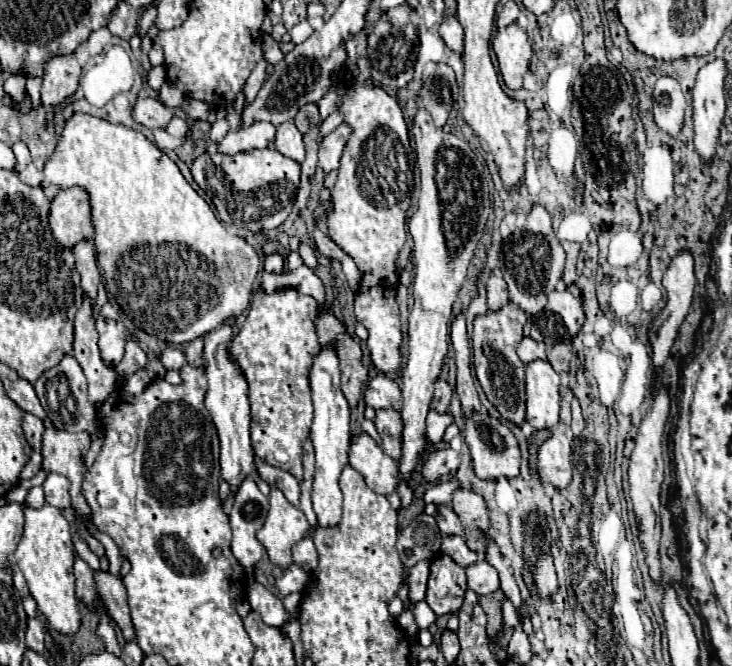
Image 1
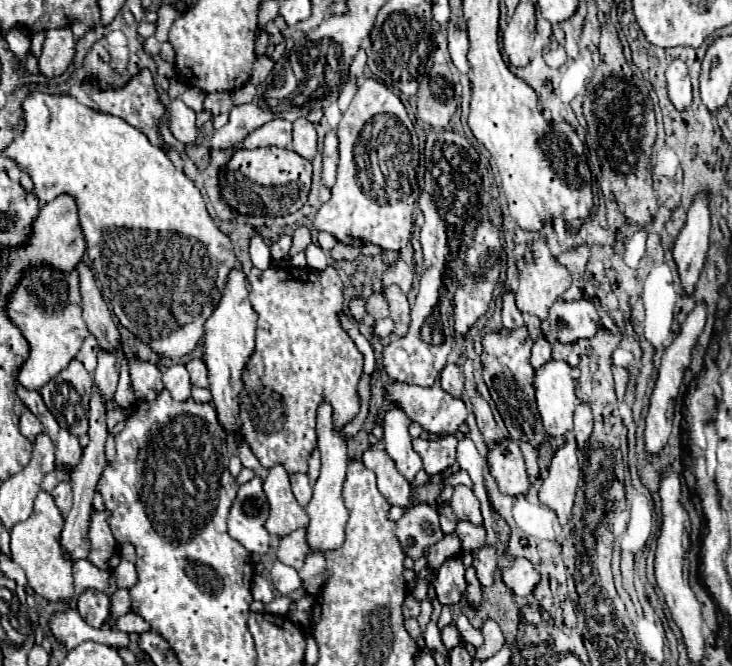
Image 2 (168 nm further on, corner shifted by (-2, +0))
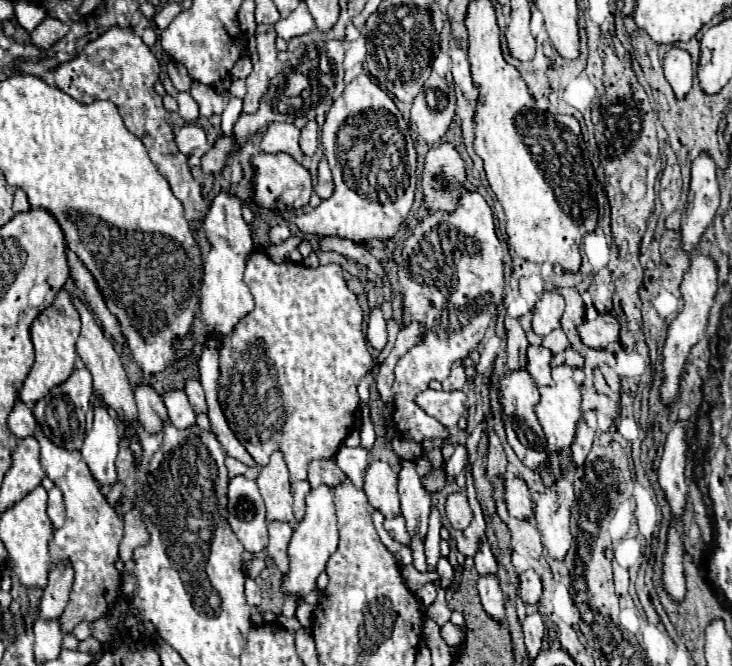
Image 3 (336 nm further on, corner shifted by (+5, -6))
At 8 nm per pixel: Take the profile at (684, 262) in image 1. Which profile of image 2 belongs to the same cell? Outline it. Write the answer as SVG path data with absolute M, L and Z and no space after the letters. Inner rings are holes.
M699 194L689 208L687 222L673 246L673 258L677 264L677 272L685 296L693 294L701 268L705 264L705 254L709 246L709 228L711 228L711 220L709 220L707 194Z

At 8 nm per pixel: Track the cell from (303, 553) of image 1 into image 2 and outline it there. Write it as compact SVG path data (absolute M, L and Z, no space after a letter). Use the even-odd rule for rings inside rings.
M295 530L291 536L279 540L279 550L277 550L277 558L283 564L293 566L295 570L301 570L305 564L305 556L309 554L309 544L307 544L307 532Z

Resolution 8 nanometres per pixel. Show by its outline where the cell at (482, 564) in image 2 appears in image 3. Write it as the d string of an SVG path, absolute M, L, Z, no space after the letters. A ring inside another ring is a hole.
M480 578L478 580L478 590L480 590L480 600L488 616L492 616L496 622L506 622L504 614L504 602L502 602L502 590L498 586L496 578Z

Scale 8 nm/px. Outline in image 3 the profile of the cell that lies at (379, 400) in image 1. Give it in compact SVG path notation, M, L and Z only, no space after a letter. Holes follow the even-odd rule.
M426 390L416 398L418 406L448 428L454 428L466 412L466 394L462 390Z

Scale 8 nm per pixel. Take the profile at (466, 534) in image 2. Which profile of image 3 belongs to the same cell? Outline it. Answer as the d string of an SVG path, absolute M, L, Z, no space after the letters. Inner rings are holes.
M484 540L484 546L480 546L480 554L476 554L474 558L476 562L476 570L480 576L490 576L490 574L496 574L498 572L498 564L496 564L496 558L490 550L490 544Z

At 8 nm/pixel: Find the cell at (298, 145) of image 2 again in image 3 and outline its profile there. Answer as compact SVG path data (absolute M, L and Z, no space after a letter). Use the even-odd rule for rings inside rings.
M310 120L310 122L302 128L300 148L302 148L302 152L304 152L306 156L314 156L316 146L318 146L318 124L316 124L316 120Z

